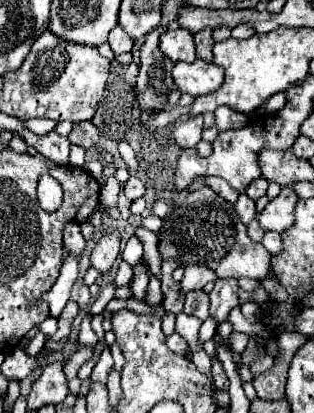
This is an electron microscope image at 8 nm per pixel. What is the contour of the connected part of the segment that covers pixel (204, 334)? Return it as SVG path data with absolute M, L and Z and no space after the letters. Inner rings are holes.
M211 317L205 319L203 325L201 325L201 331L199 331L199 343L203 345L207 339L213 339L215 331L217 331L217 323L215 323Z

